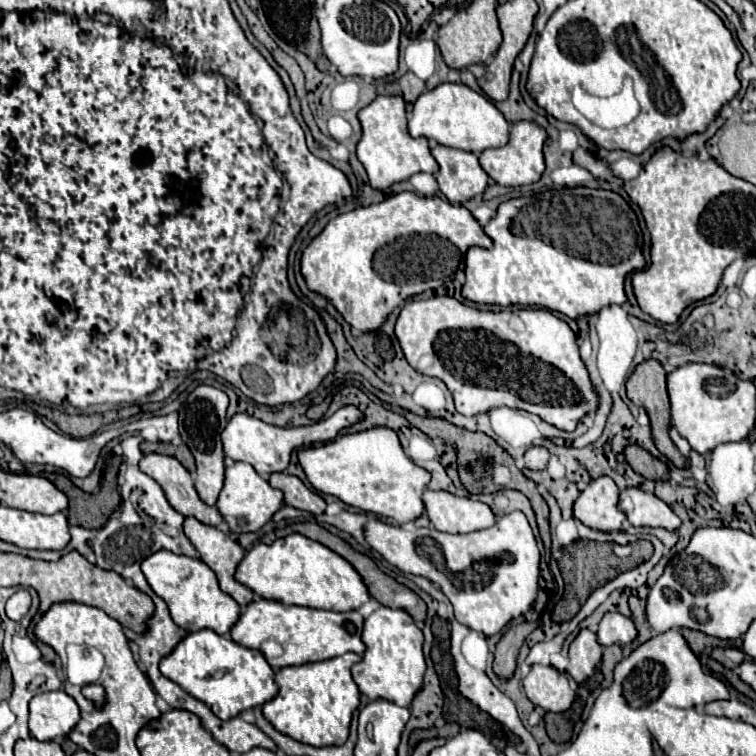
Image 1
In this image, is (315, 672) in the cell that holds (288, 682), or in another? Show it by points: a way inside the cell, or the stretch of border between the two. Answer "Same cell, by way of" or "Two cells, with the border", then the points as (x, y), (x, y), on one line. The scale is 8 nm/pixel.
Same cell, by way of (289, 681)

